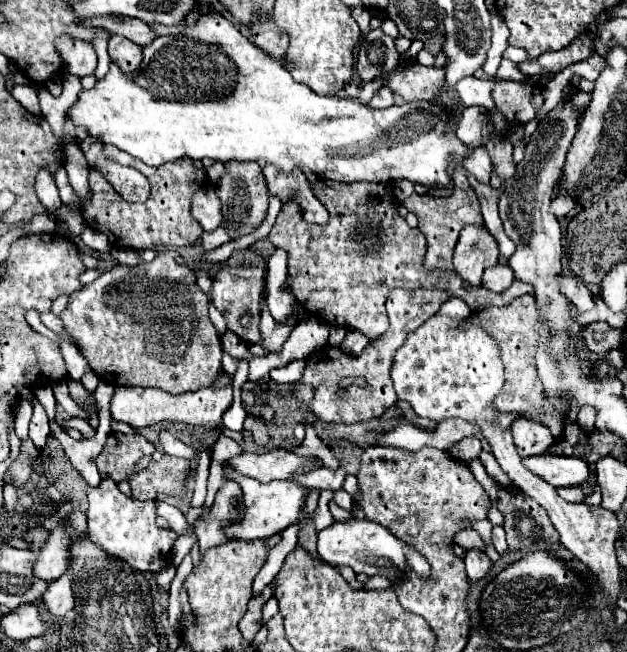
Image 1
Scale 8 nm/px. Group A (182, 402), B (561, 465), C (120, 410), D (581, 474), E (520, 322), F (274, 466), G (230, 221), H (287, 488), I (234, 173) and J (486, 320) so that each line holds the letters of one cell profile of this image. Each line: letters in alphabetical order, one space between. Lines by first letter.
A C
B D
E J
F
G I
H

